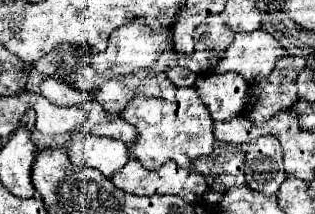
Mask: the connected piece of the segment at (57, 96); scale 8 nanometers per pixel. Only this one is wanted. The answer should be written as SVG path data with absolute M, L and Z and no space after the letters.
M46 78L40 84L40 92L44 98L48 98L52 104L56 106L74 106L74 104L82 104L86 100L92 100L90 92L82 92L58 78Z

